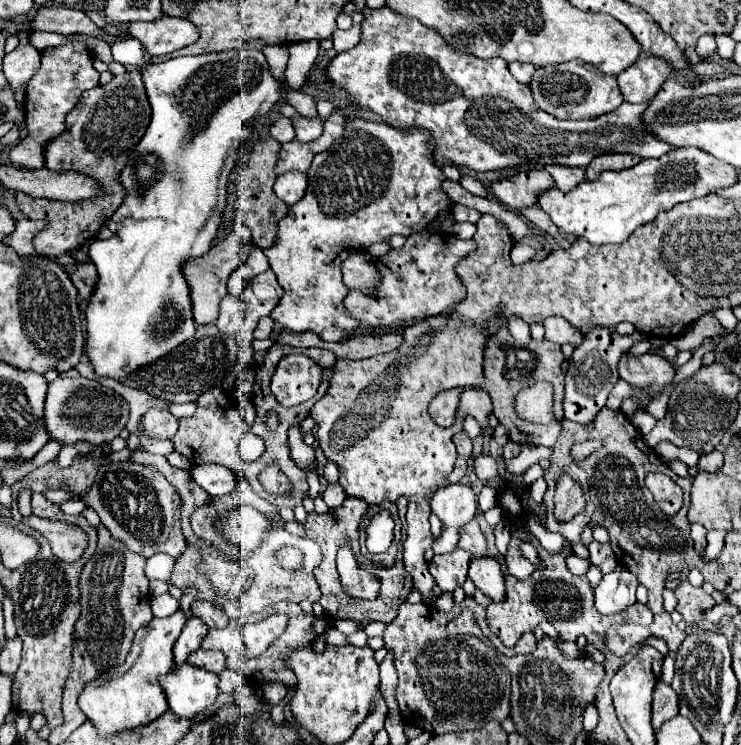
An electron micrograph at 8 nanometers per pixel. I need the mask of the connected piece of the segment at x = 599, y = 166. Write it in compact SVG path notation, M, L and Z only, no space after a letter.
M600 154L592 160L590 170L594 170L596 174L604 170L626 170L636 166L640 160L642 158L636 154Z

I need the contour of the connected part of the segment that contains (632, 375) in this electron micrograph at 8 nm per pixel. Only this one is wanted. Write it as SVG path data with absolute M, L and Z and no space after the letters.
M626 352L618 362L618 374L634 388L652 388L658 394L664 386L672 384L676 368L660 354L642 354L634 356Z

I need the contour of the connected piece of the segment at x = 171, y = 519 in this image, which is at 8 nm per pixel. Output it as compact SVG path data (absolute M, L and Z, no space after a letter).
M112 462L100 468L92 490L84 494L82 500L100 516L102 524L112 532L112 538L120 540L128 550L144 558L156 552L164 552L172 558L184 554L186 538L180 528L180 496L154 468L132 462Z

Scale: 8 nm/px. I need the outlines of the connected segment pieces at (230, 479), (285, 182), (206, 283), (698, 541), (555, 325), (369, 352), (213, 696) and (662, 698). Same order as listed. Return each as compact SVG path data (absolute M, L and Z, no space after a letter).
M202 464L202 466L194 466L192 468L192 476L194 480L210 494L210 496L222 496L234 490L236 486L236 478L234 472L224 468L224 466L216 466L216 464Z
M288 172L284 176L278 176L276 178L276 184L274 184L274 194L284 200L288 206L296 204L304 192L306 192L306 174L302 172Z
M242 224L242 236L234 230L226 240L222 240L220 244L214 244L212 250L196 260L188 260L188 264L184 264L184 276L188 276L188 284L192 284L192 306L194 306L194 320L196 324L212 324L218 318L218 306L222 302L222 298L228 294L228 276L240 266L240 248L244 244L244 250L248 252L250 246L250 232L248 228Z
M692 524L690 530L692 530L692 540L694 540L696 552L704 554L704 550L706 550L706 528L700 524Z
M550 316L544 320L544 328L546 328L546 340L552 340L556 344L580 344L582 332L572 328L564 318L560 316Z
M386 332L386 334L352 334L344 338L342 342L324 342L316 336L316 346L332 350L338 358L352 358L352 360L362 360L362 358L372 358L384 352L392 352L400 348L404 342L400 332Z
M190 664L176 666L174 672L160 678L170 710L182 718L194 718L196 714L210 708L220 694L218 676L196 670Z
M658 682L654 688L654 702L652 702L652 726L658 728L662 722L674 718L678 714L678 696L670 684Z

